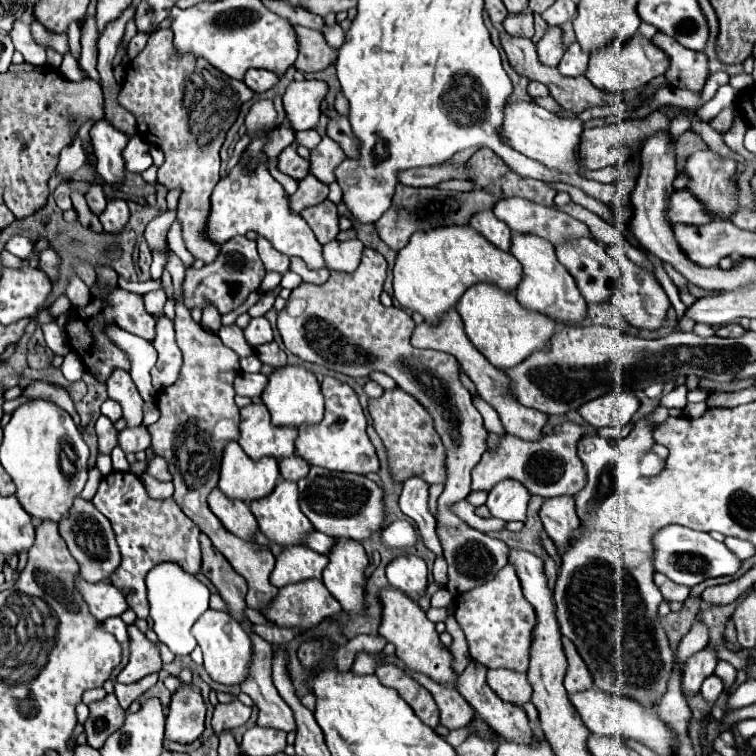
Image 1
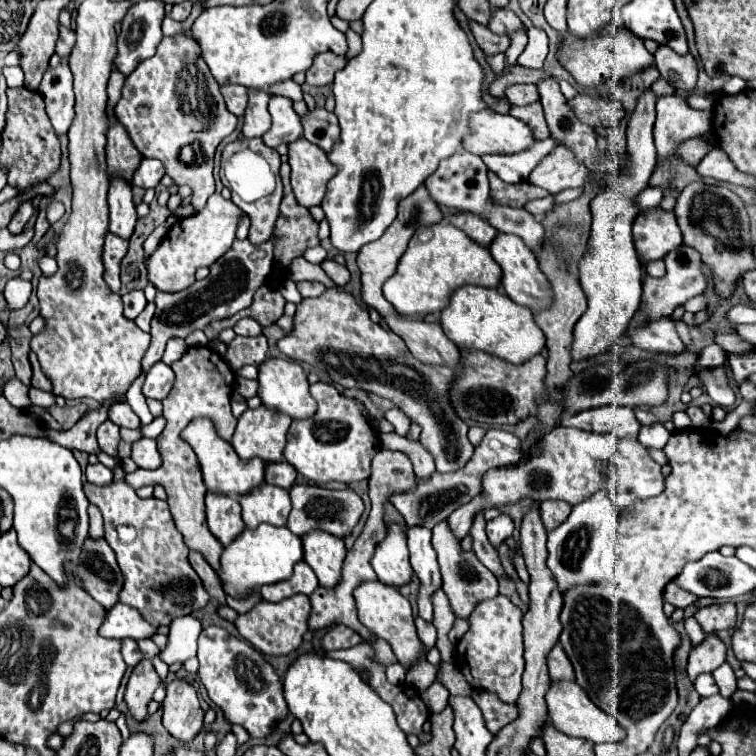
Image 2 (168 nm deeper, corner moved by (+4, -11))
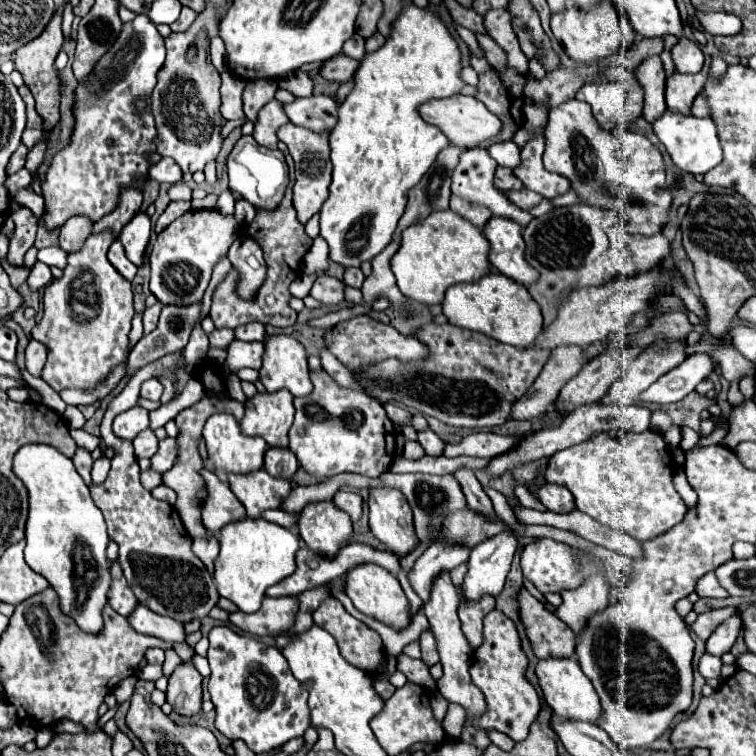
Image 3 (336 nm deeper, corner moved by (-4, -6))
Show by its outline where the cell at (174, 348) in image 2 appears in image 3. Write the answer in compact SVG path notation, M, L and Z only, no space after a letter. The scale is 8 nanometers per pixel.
M173 352L157 362L145 366L145 370L139 370L123 388L119 396L115 396L105 410L103 422L101 422L101 438L105 446L113 448L115 456L111 458L111 470L103 484L89 486L89 492L93 496L93 502L97 508L101 508L103 518L109 528L109 536L119 544L119 564L125 572L125 578L129 582L129 588L137 596L139 604L149 606L153 612L161 616L169 616L179 622L191 622L195 618L209 616L211 608L217 606L219 594L217 586L213 582L213 576L207 572L205 564L193 554L191 550L191 538L181 524L181 518L173 506L167 502L155 500L149 490L145 490L139 482L139 464L133 454L133 442L119 438L113 434L113 418L119 412L125 412L137 404L137 390L141 382L145 382L151 376L157 376L161 372L173 370L179 360L183 358L183 352Z

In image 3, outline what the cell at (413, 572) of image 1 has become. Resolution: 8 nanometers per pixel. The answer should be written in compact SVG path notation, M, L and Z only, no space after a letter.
M371 490L369 530L395 556L407 556L419 546L411 508L399 490Z

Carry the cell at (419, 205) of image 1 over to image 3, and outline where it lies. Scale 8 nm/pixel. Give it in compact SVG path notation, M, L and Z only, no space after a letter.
M499 166L495 172L495 186L503 192L511 192L511 190L523 190L525 186L521 184L521 180L513 174L511 168L503 168Z

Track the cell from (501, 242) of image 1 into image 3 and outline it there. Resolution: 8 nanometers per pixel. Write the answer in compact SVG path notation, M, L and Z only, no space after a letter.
M451 196L451 210L457 212L459 216L463 216L465 220L469 220L479 230L483 230L483 226L491 218L491 214L489 214L489 210L485 206L483 208L481 206L473 206L471 202L465 202L463 198L457 198L457 196Z

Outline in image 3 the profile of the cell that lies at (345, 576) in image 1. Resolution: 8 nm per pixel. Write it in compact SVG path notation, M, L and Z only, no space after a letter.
M331 500L307 504L297 526L307 548L325 558L335 558L353 538L349 516L343 510L337 510Z

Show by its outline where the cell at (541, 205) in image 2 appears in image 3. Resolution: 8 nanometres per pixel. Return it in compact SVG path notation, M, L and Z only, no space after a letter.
M521 190L521 192L513 192L513 194L507 194L509 196L509 200L511 202L515 202L519 208L523 208L523 210L531 210L531 208L535 208L541 200L543 200L543 196L539 196L539 194L535 194L535 192L529 192L529 190Z

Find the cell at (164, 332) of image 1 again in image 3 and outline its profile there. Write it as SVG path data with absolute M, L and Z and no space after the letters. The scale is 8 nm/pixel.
M149 378L141 384L141 396L147 400L159 400L163 394L163 384L157 378Z

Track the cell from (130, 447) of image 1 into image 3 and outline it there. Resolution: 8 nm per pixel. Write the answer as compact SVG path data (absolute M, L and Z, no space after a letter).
M175 438L159 440L159 448L157 448L155 456L151 458L151 470L155 470L155 472L169 470L169 466L173 466L173 462L175 462L175 454L177 454Z

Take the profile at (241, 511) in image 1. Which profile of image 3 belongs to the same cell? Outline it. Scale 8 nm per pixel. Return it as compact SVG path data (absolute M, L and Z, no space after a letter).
M203 470L201 474L207 482L207 498L203 502L201 520L203 520L203 526L207 526L211 534L219 534L219 530L229 522L247 518L245 508L239 502L239 498L231 492L229 482L221 480L211 470Z

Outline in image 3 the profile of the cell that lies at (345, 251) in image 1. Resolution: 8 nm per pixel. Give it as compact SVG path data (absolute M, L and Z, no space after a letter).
M345 268L345 276L343 276L343 282L349 284L349 286L355 286L355 288L361 288L365 276L359 268Z

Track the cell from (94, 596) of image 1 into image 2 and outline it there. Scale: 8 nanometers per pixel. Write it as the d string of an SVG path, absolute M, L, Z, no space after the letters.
M117 603L113 609L109 609L99 633L103 637L113 637L113 639L151 639L157 629L147 623L141 613L129 605L123 605L123 603Z

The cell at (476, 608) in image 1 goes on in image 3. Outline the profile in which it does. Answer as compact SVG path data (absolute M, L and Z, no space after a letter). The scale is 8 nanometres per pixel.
M491 610L483 620L483 644L473 652L473 662L469 668L475 686L485 694L489 706L487 714L477 720L477 726L485 730L495 728L499 732L505 732L515 742L523 740L529 734L529 726L539 712L539 694L525 676L527 668L529 658L523 652L517 624L501 610Z

